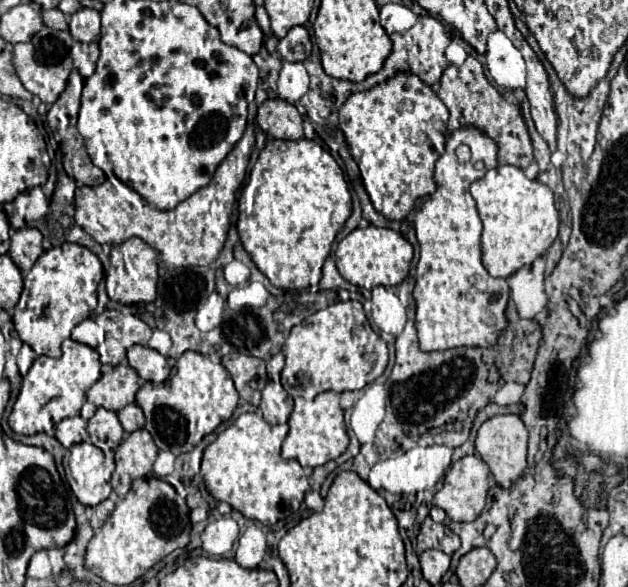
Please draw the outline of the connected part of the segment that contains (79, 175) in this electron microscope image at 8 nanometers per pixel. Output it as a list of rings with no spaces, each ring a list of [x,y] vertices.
[[[73,70],[68,78],[68,86],[66,86],[64,92],[60,94],[60,98],[52,104],[52,108],[48,110],[47,123],[48,126],[52,128],[54,138],[59,143],[60,150],[62,150],[63,167],[66,174],[72,176],[78,184],[84,184],[84,186],[98,186],[98,184],[102,184],[102,182],[106,180],[106,176],[104,176],[104,172],[102,172],[100,168],[96,168],[96,166],[92,164],[92,160],[90,160],[90,156],[88,156],[88,152],[86,152],[86,148],[84,148],[84,138],[80,136],[80,132],[78,132],[78,128],[76,128],[83,87],[84,78],[80,76],[77,70]]]

